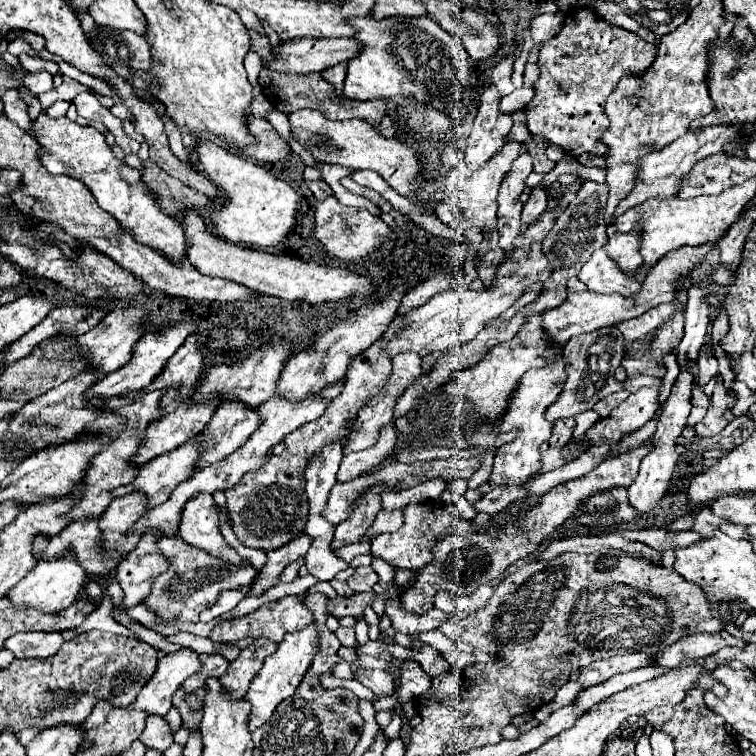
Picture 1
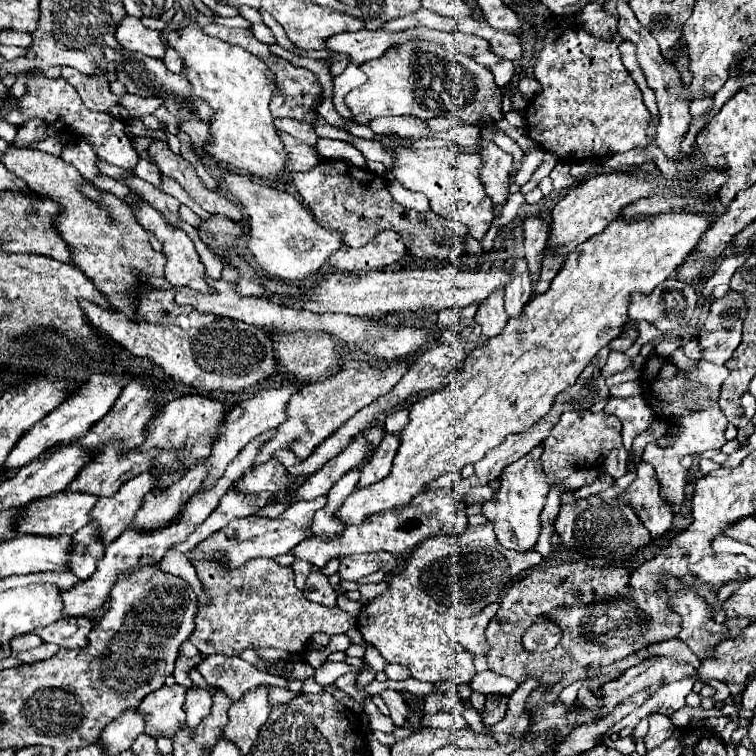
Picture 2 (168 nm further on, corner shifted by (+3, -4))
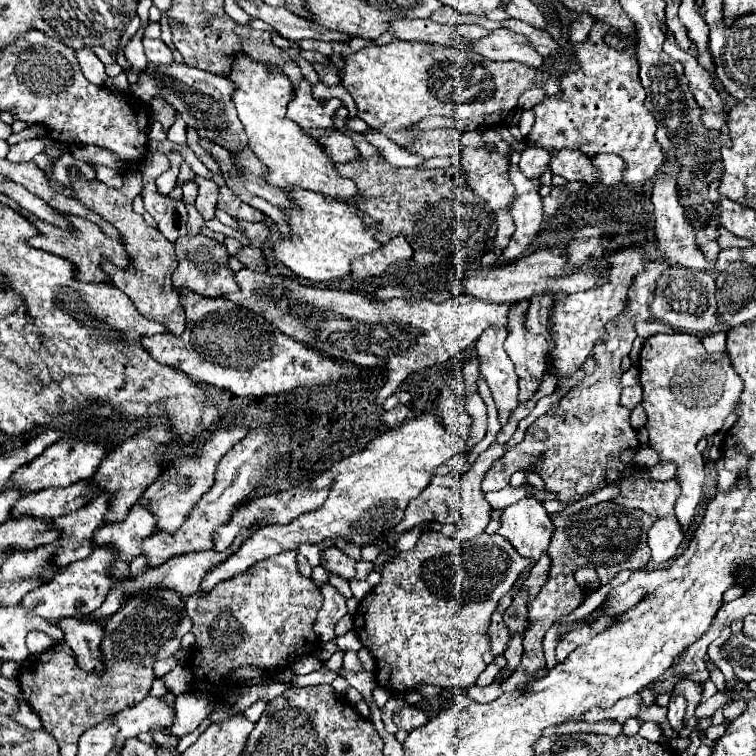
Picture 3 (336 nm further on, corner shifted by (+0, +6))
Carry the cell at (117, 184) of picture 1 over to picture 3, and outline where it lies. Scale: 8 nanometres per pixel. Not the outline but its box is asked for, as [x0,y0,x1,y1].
[173,235,239,297]

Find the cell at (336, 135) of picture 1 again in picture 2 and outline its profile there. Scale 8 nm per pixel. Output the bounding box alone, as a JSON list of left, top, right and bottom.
[392,147,494,241]

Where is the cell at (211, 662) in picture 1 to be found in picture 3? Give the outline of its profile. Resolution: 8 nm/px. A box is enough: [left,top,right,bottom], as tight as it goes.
[113,695,178,748]

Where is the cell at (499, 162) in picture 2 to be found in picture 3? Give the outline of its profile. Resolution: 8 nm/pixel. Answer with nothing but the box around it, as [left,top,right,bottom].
[501,163,543,263]

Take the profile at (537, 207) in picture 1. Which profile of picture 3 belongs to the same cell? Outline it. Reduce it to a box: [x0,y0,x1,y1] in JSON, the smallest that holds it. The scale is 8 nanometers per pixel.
[527,293,553,333]

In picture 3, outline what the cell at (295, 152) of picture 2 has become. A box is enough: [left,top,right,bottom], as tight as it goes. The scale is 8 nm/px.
[303,127,357,163]

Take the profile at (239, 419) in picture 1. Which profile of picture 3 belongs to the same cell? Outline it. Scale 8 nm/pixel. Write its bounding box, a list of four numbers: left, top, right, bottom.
[93,501,157,577]

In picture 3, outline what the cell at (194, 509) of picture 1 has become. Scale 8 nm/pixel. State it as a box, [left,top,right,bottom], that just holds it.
[185,551,323,697]

